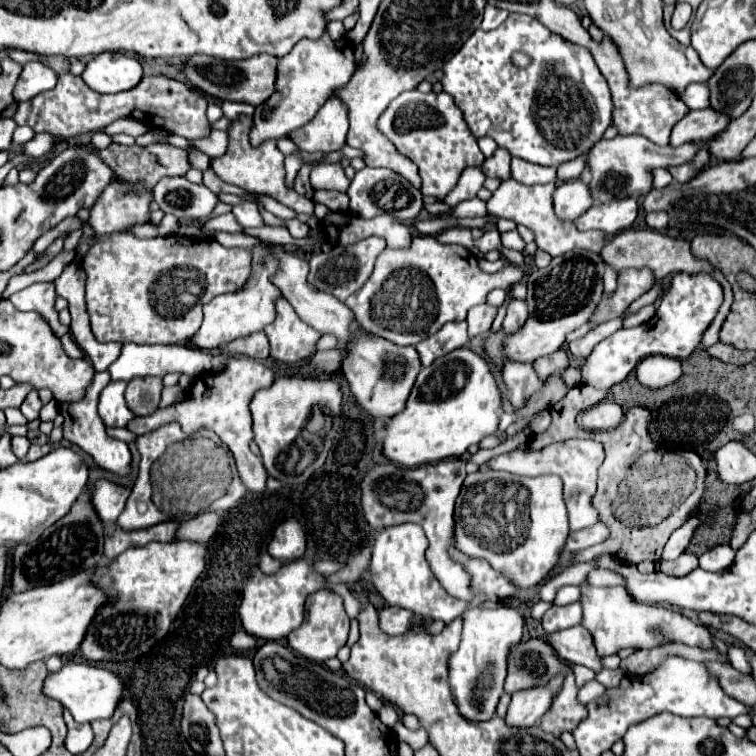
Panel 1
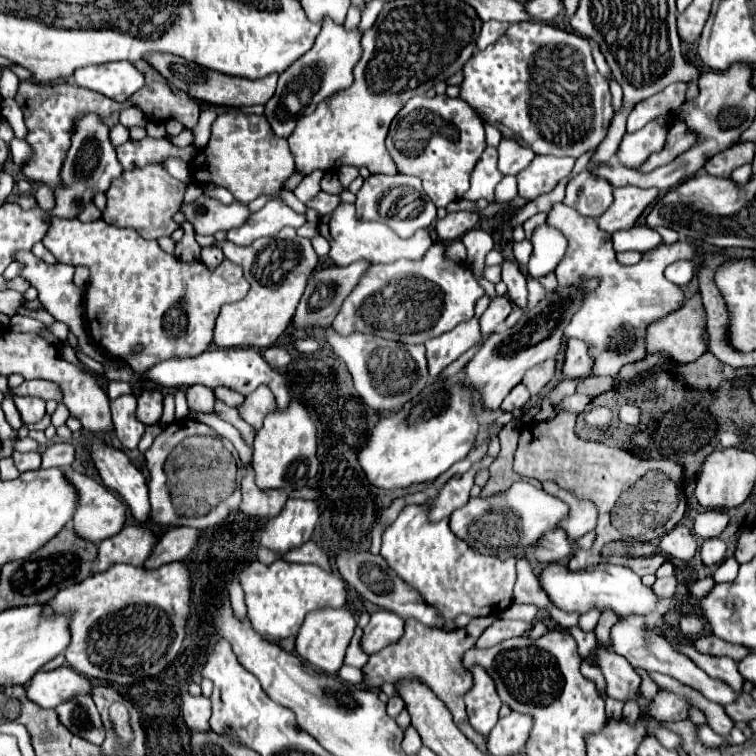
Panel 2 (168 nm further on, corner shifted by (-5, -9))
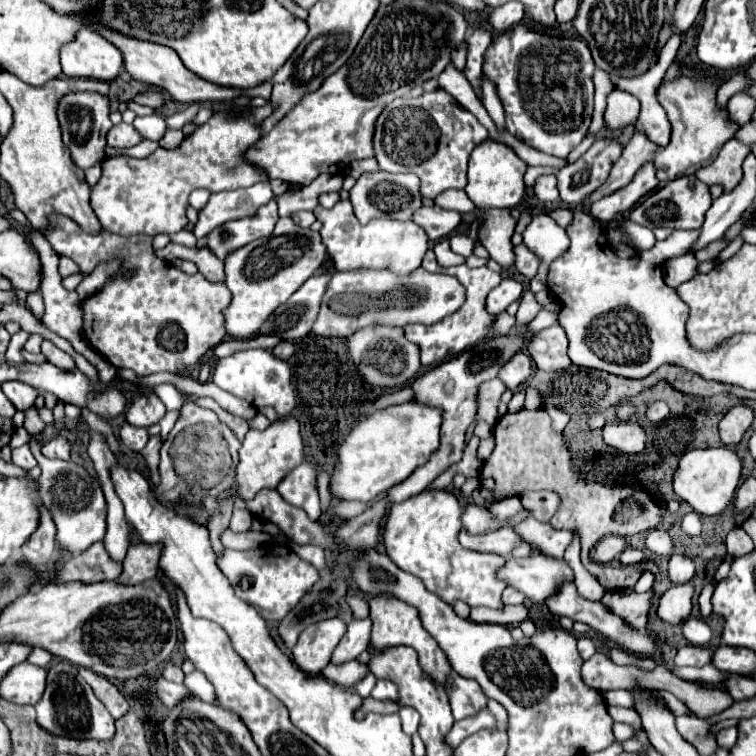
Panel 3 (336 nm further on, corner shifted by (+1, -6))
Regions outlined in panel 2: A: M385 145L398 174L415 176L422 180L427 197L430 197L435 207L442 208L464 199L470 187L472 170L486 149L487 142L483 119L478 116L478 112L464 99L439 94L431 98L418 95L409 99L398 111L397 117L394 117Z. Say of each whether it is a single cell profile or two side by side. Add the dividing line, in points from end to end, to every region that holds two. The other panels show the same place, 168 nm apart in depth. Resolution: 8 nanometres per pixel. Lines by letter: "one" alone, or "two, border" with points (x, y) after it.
A: one

